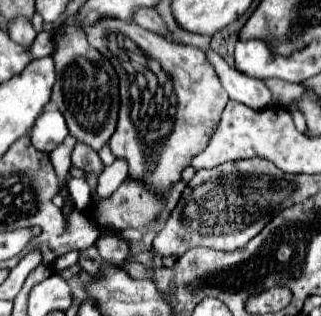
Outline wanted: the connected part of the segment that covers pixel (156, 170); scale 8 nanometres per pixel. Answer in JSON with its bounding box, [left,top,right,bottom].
[85,20,229,192]

